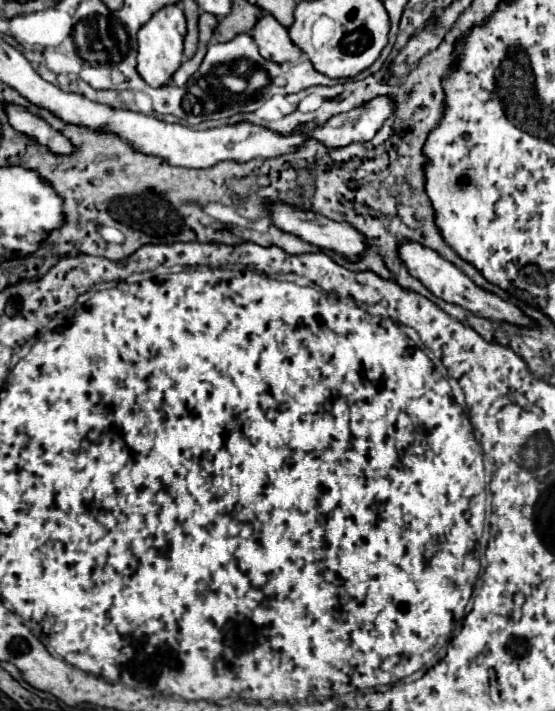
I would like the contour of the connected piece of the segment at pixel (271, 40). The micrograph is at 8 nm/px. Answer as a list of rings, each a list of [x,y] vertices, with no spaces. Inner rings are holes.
[[[270,14],[258,20],[256,28],[252,30],[252,38],[258,44],[262,58],[270,62],[284,64],[284,62],[298,60],[302,56],[302,50],[292,44],[288,30]]]

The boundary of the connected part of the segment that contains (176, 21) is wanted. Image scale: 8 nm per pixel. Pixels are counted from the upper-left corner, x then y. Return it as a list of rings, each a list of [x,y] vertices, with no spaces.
[[[180,4],[164,6],[158,10],[140,30],[138,30],[138,74],[142,80],[154,88],[170,82],[172,74],[182,64],[182,44],[186,36],[186,20]]]

